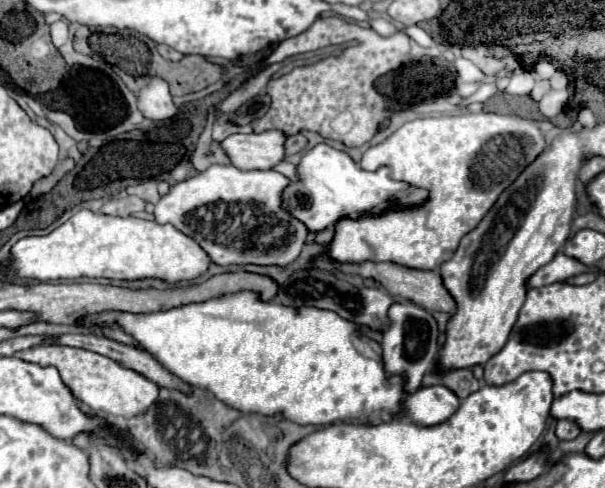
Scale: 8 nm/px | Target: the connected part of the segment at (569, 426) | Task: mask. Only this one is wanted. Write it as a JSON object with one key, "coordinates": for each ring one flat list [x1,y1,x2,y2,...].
{"coordinates":[[561,419,557,423,555,433,557,433,559,439,575,439,581,433,581,427,575,421,571,421,571,419]]}

